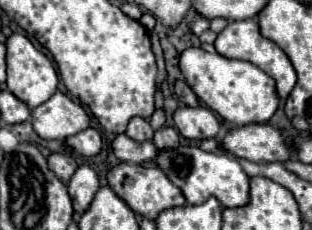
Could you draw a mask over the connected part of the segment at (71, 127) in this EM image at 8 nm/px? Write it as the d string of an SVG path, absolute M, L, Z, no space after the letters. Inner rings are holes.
M56 92L48 102L32 110L32 126L44 140L66 140L90 126L86 110L66 94Z

